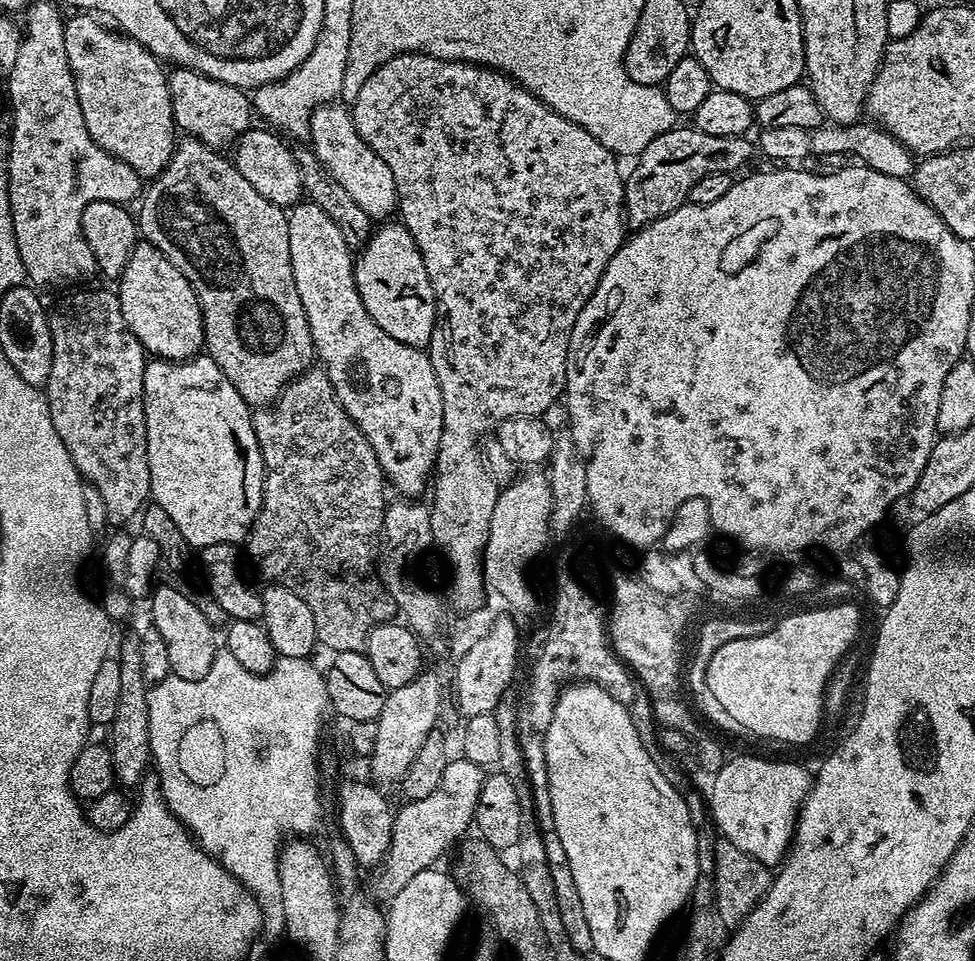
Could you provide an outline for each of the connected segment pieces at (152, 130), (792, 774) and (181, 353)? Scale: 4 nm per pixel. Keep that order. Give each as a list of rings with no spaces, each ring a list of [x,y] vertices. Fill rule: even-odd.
[[[72,14],[64,21],[64,37],[66,38],[66,58],[70,62],[70,70],[72,77],[76,83],[78,90],[78,102],[82,106],[82,118],[86,118],[86,130],[90,130],[90,138],[94,138],[94,142],[102,150],[106,150],[114,158],[118,158],[122,162],[126,162],[126,166],[130,166],[141,178],[155,178],[159,176],[161,170],[172,160],[172,152],[178,143],[178,129],[176,127],[176,119],[174,118],[174,110],[170,102],[170,86],[168,85],[168,72],[163,68],[161,61],[157,60],[148,49],[127,34],[121,34],[114,30],[111,32],[108,28],[103,28],[96,20],[97,17],[92,14]]]
[[[736,756],[711,777],[710,816],[720,827],[719,835],[746,850],[758,862],[776,866],[787,857],[800,806],[814,780],[800,764],[788,760],[763,760],[760,756]]]
[[[137,243],[126,262],[124,273],[118,278],[118,284],[120,284],[120,288],[118,287],[120,309],[126,318],[126,326],[138,338],[145,353],[162,360],[179,362],[193,359],[204,348],[204,323],[198,298],[190,282],[153,244]]]

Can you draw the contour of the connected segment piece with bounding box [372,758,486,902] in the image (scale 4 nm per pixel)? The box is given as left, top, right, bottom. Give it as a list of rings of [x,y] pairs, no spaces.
[[[452,758],[446,770],[442,770],[442,782],[438,782],[438,787],[428,797],[401,803],[400,810],[398,808],[393,818],[389,850],[376,873],[381,872],[372,884],[377,901],[391,901],[398,890],[402,890],[410,878],[414,878],[414,874],[422,874],[422,870],[433,867],[436,859],[451,846],[452,832],[464,832],[473,827],[485,779],[486,772],[481,765],[463,758]]]

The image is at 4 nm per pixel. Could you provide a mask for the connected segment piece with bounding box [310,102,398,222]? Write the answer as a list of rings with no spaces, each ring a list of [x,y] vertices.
[[[333,102],[314,110],[310,118],[310,147],[334,182],[341,184],[346,194],[350,194],[350,198],[354,198],[357,206],[362,206],[373,221],[387,221],[391,217],[388,215],[397,211],[394,174],[390,174],[390,166],[386,166],[386,162],[382,162],[366,142],[362,142],[362,134],[358,134],[347,107]]]

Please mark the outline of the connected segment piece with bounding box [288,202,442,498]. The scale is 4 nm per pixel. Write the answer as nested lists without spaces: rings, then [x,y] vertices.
[[[301,203],[291,213],[288,229],[294,282],[306,310],[312,347],[334,386],[338,402],[358,426],[358,430],[362,430],[366,442],[370,442],[387,483],[391,487],[393,484],[401,497],[423,497],[420,495],[427,484],[429,487],[442,438],[442,390],[427,351],[390,338],[390,334],[386,334],[386,330],[382,330],[374,318],[370,318],[356,289],[353,249],[348,247],[346,238],[342,238],[342,230],[338,230],[335,222],[317,204]]]

